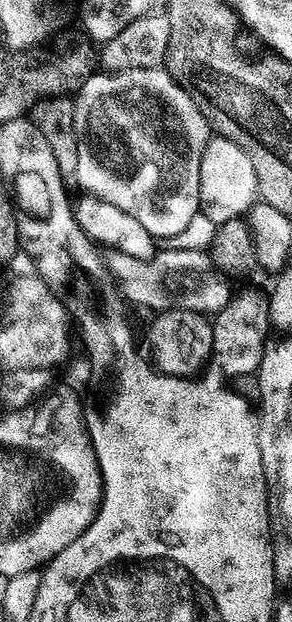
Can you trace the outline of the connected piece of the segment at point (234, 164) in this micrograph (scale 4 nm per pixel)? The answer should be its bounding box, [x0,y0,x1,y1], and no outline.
[197,135,259,225]

